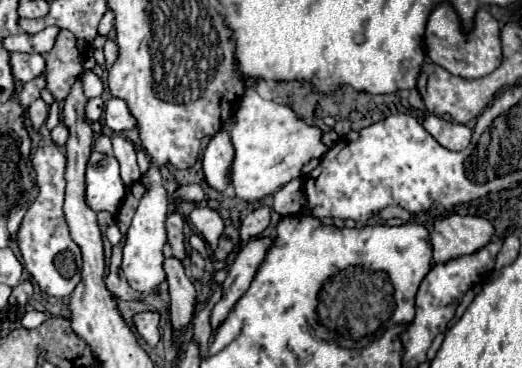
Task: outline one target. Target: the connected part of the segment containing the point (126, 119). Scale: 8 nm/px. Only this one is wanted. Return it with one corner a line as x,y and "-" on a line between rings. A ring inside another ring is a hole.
111,98
107,102
107,110
105,110
105,124
113,132
121,132
127,128
135,128
135,118
127,112
127,104
123,104
123,100

